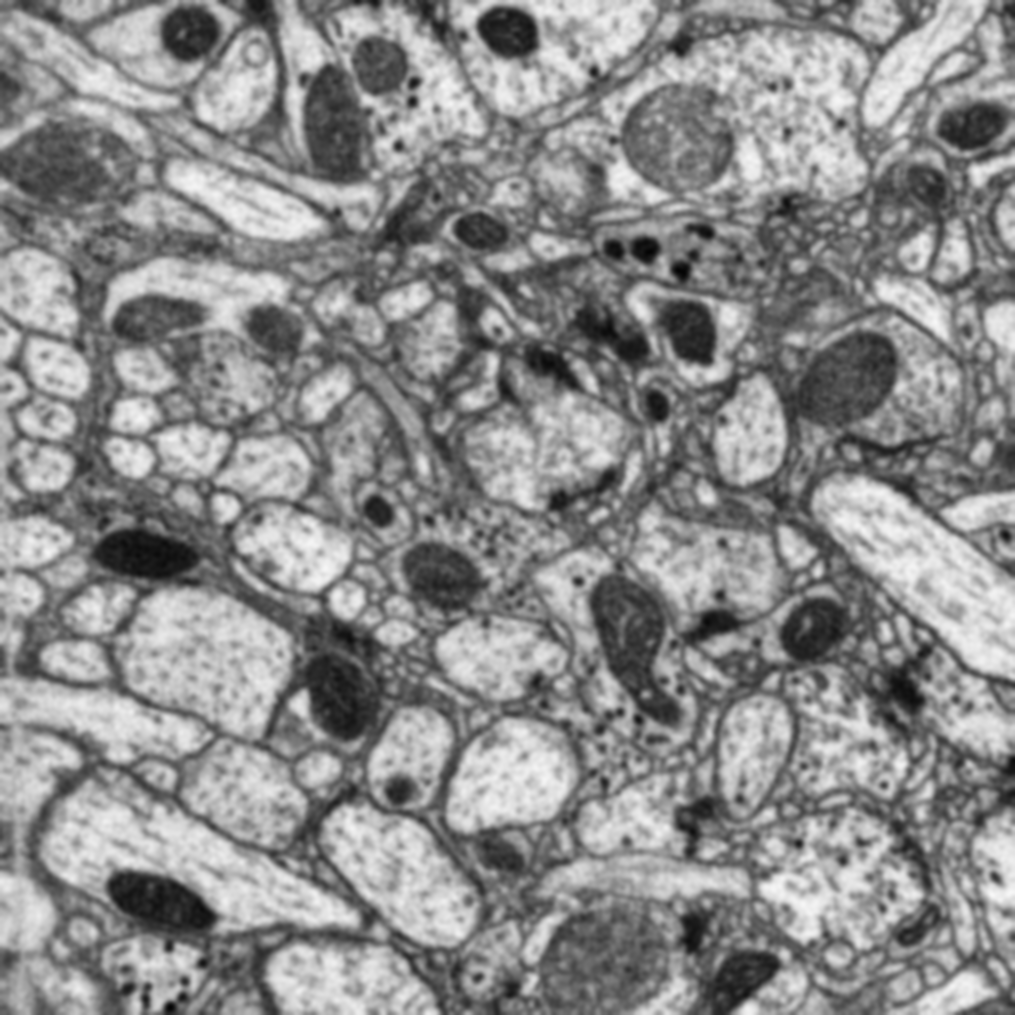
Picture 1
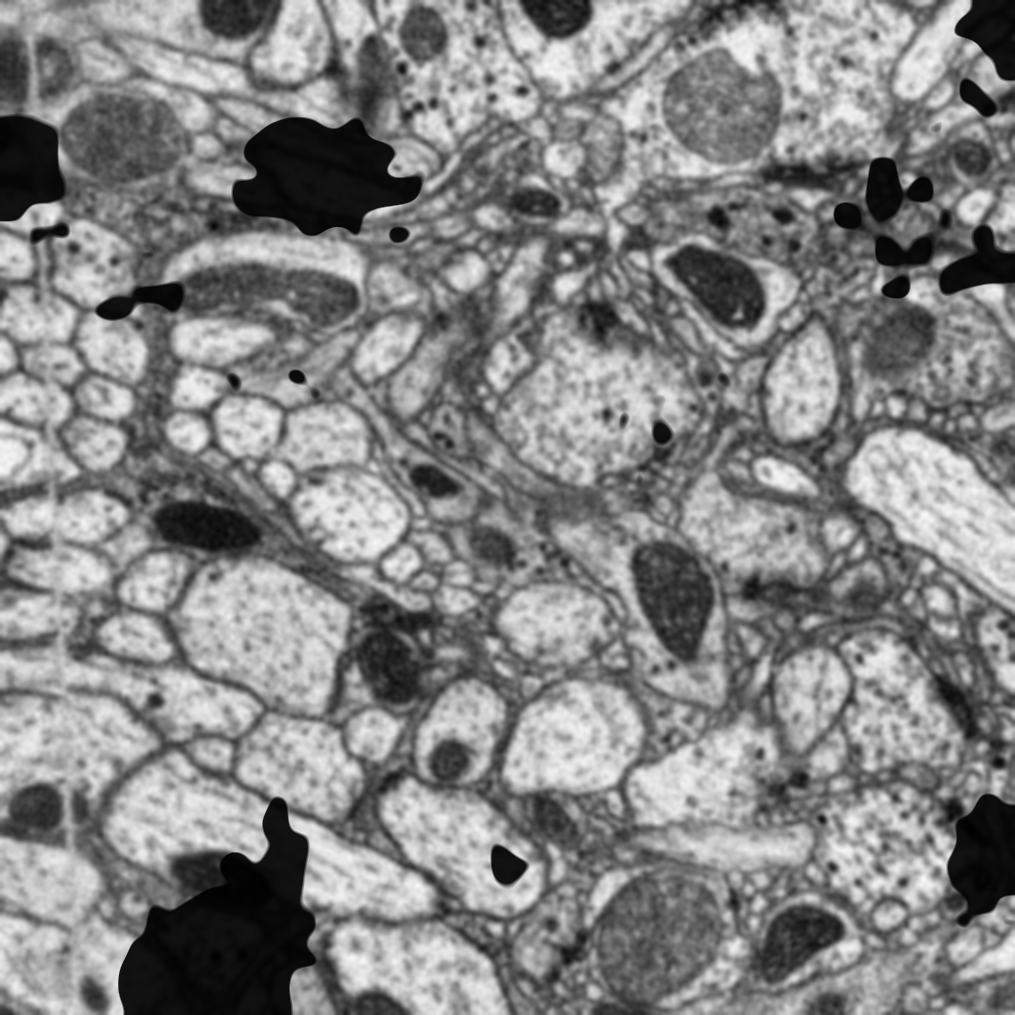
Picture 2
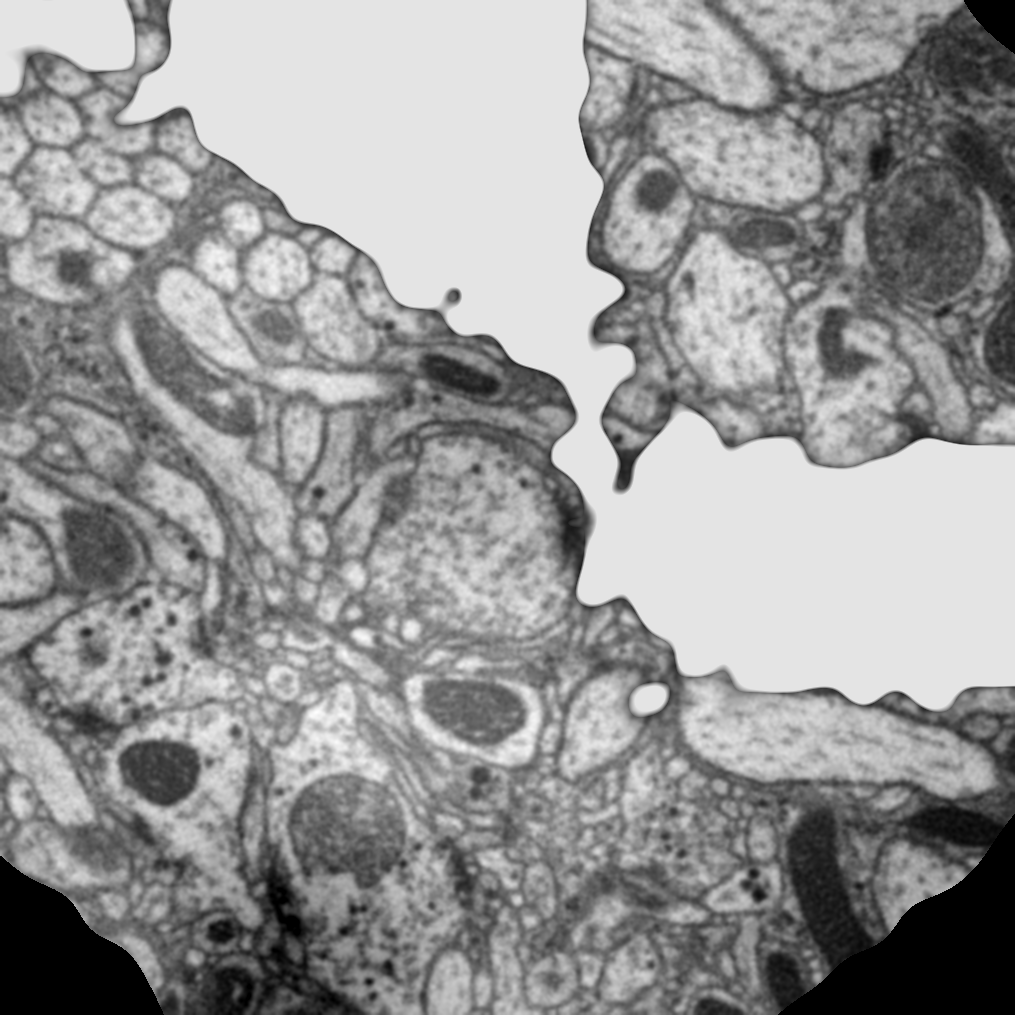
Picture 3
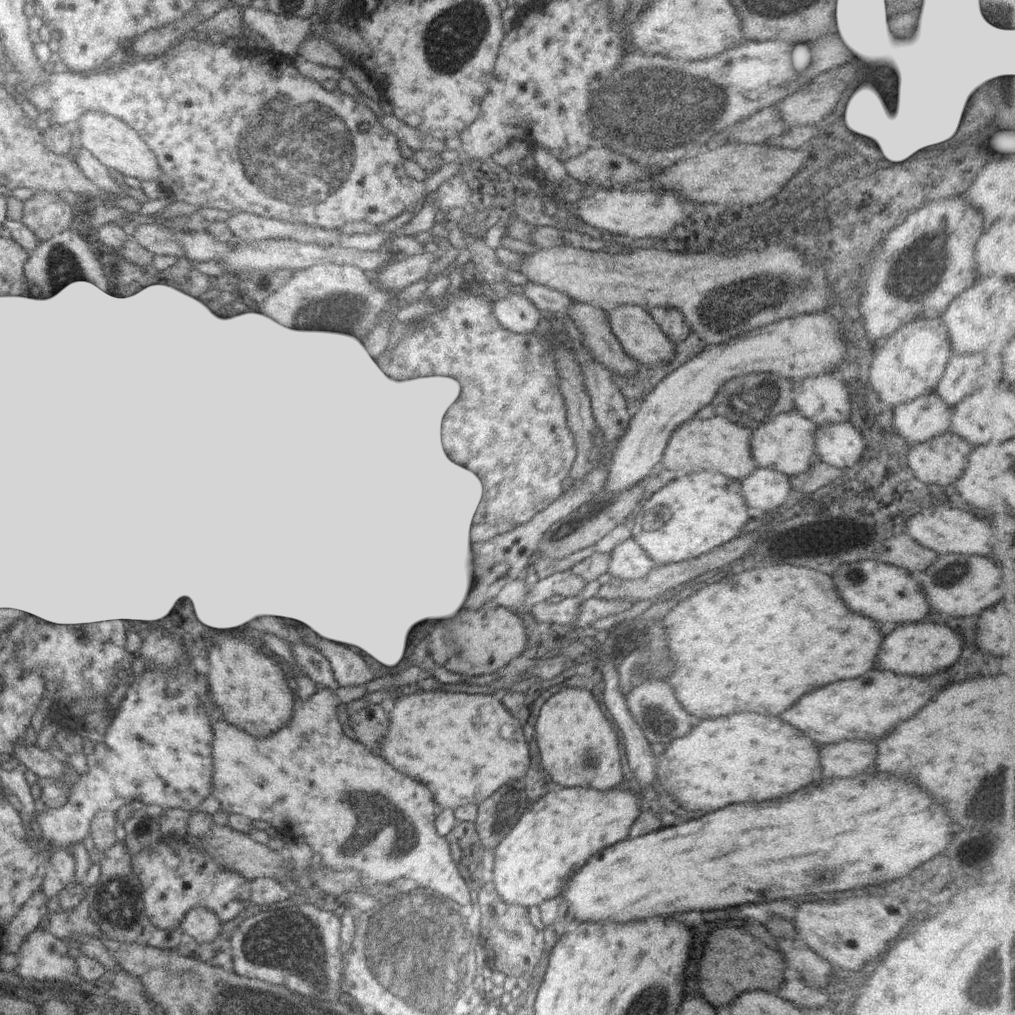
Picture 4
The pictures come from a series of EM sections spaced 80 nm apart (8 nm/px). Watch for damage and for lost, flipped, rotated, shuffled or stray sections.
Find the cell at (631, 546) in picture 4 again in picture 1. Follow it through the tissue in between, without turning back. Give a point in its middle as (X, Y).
(345, 602)

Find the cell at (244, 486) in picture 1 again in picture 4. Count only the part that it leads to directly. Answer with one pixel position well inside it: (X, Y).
(719, 445)

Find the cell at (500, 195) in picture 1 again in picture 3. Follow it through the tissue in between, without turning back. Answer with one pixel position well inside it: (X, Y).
(283, 681)

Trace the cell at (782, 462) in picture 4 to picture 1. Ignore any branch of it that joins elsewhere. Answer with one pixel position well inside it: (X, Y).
(189, 452)

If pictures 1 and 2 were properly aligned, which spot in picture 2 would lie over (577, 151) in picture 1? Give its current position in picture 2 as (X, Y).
(621, 120)

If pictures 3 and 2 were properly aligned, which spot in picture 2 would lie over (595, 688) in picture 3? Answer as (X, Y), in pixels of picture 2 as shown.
(780, 387)

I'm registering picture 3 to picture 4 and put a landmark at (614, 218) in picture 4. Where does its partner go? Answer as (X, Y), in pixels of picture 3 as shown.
(215, 534)

